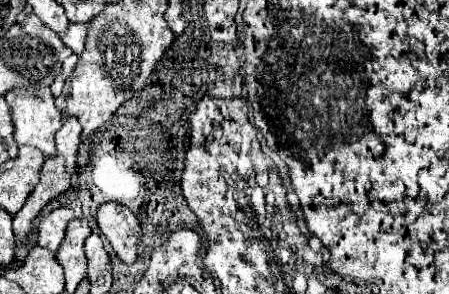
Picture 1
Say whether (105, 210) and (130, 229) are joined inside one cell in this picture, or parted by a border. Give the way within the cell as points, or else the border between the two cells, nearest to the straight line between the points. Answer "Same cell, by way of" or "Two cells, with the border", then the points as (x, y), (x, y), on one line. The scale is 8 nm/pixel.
Same cell, by way of (115, 226)

